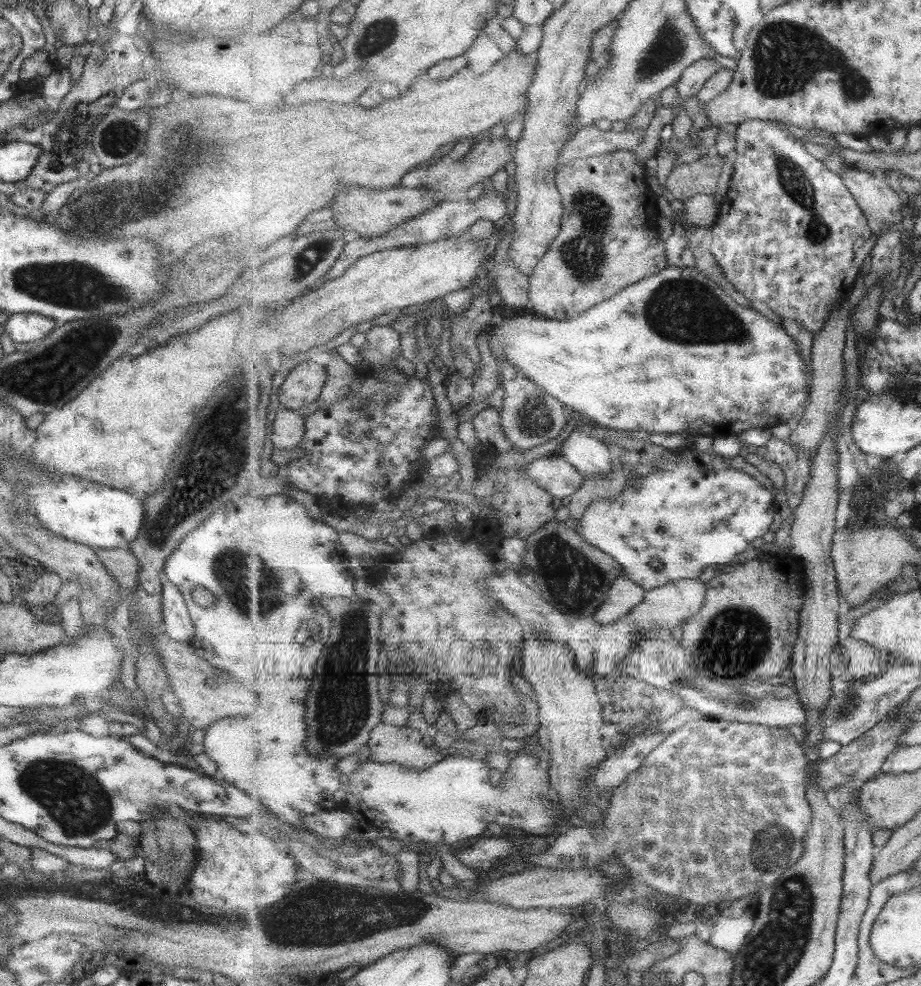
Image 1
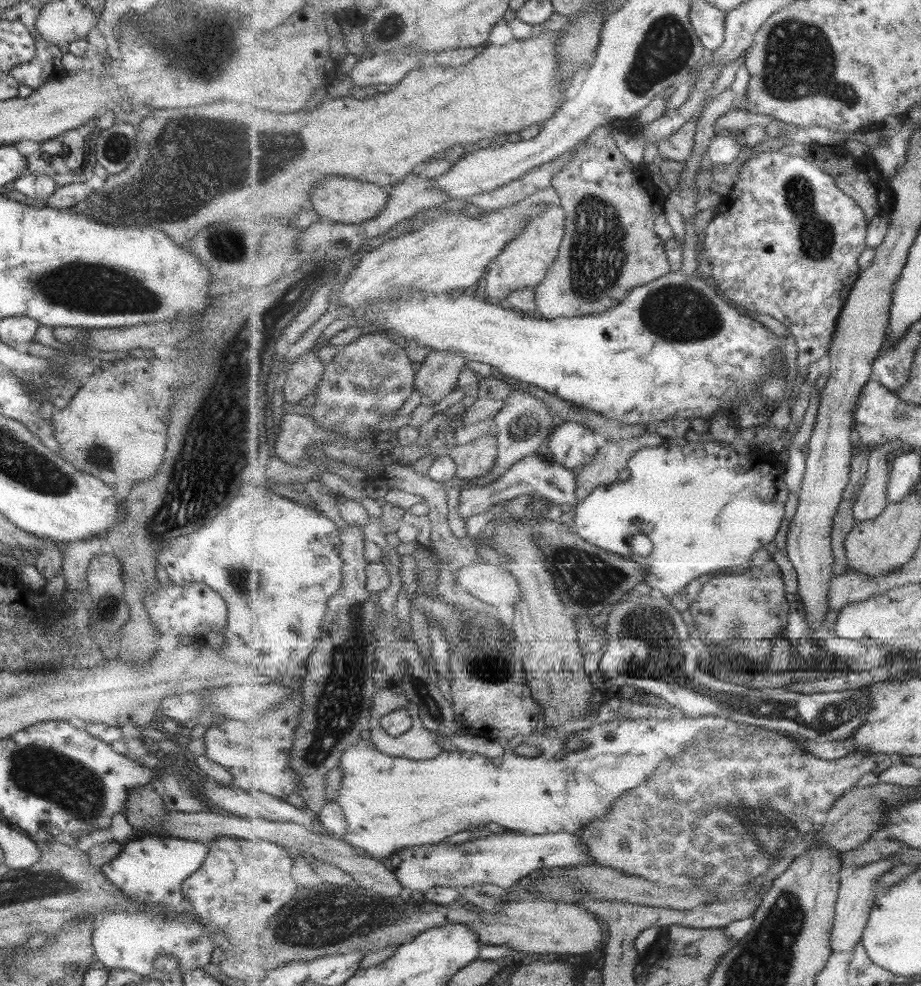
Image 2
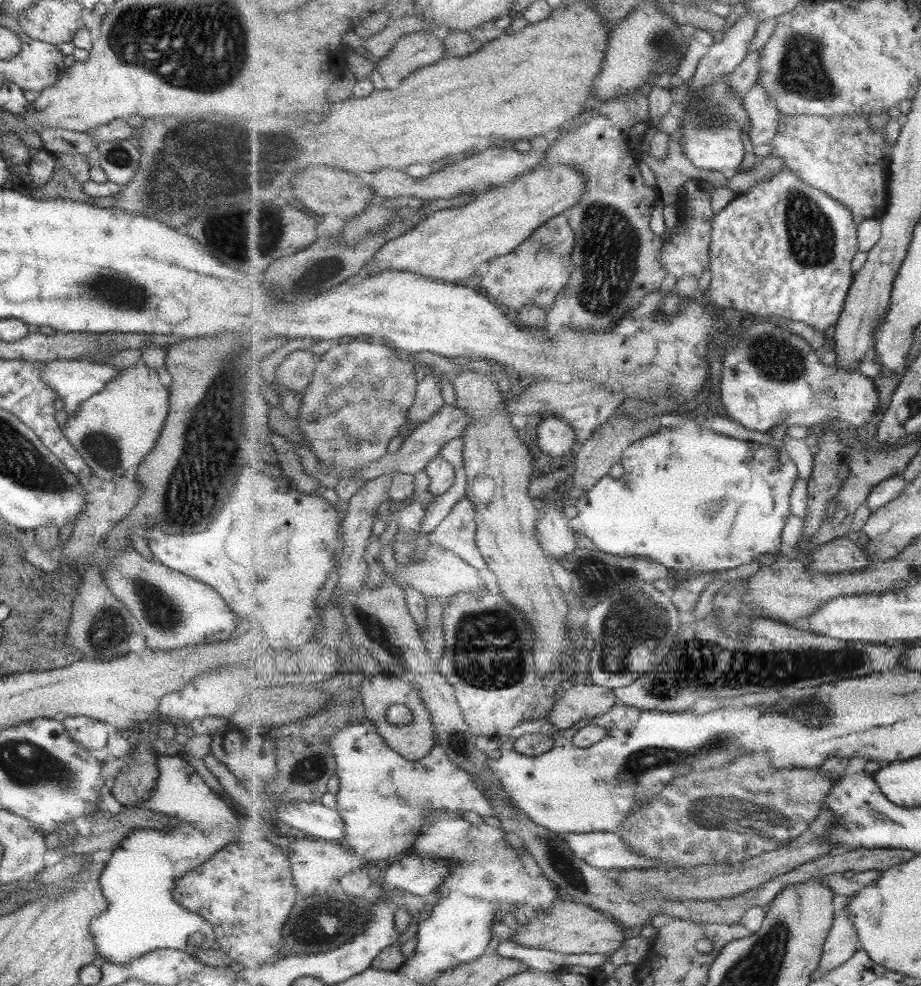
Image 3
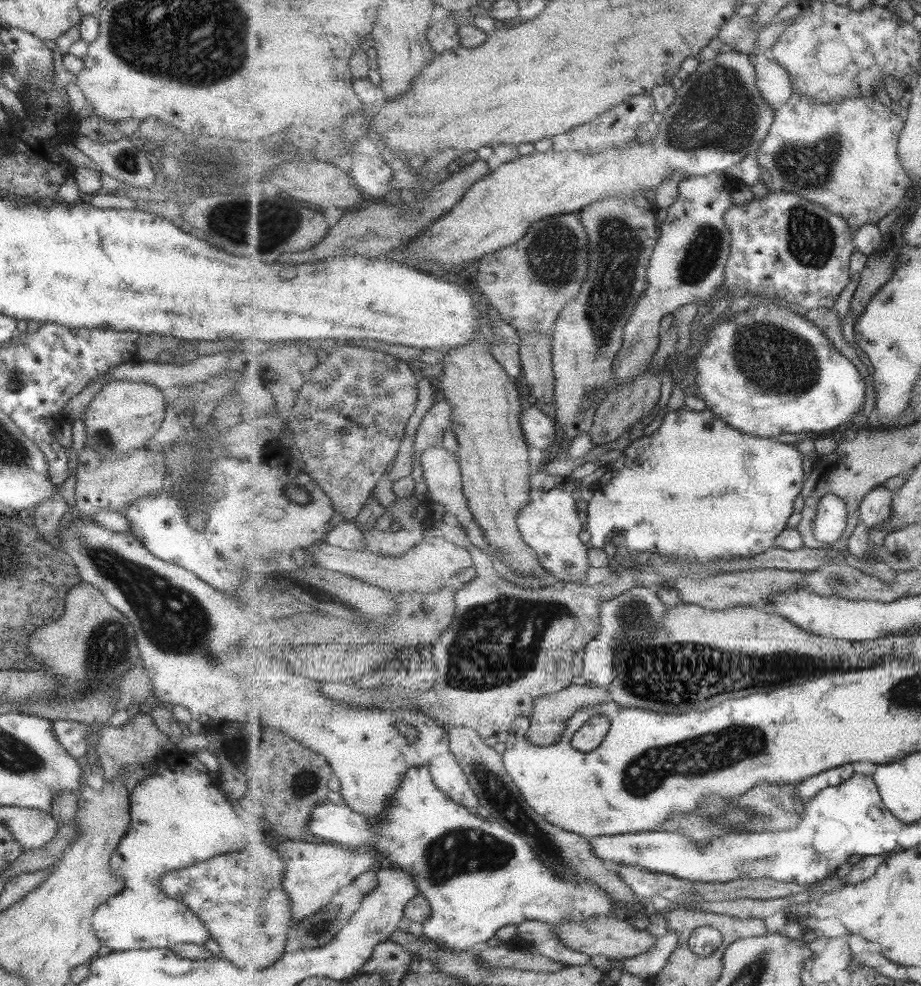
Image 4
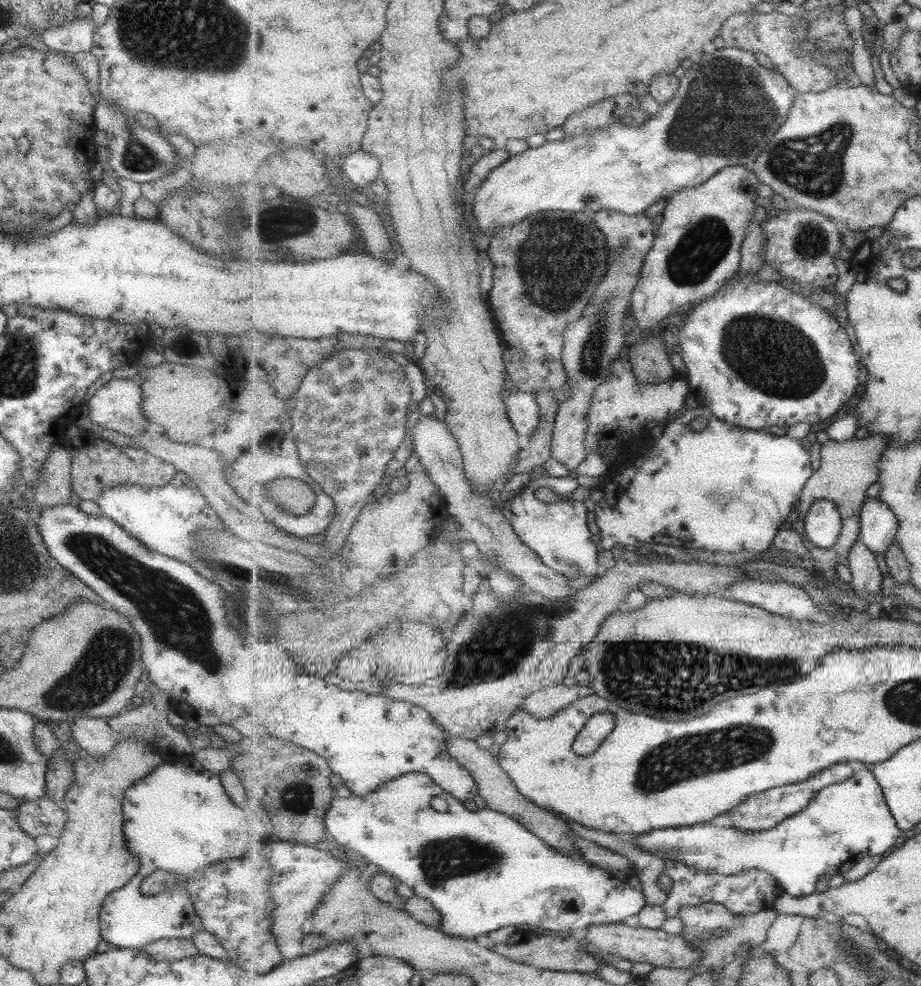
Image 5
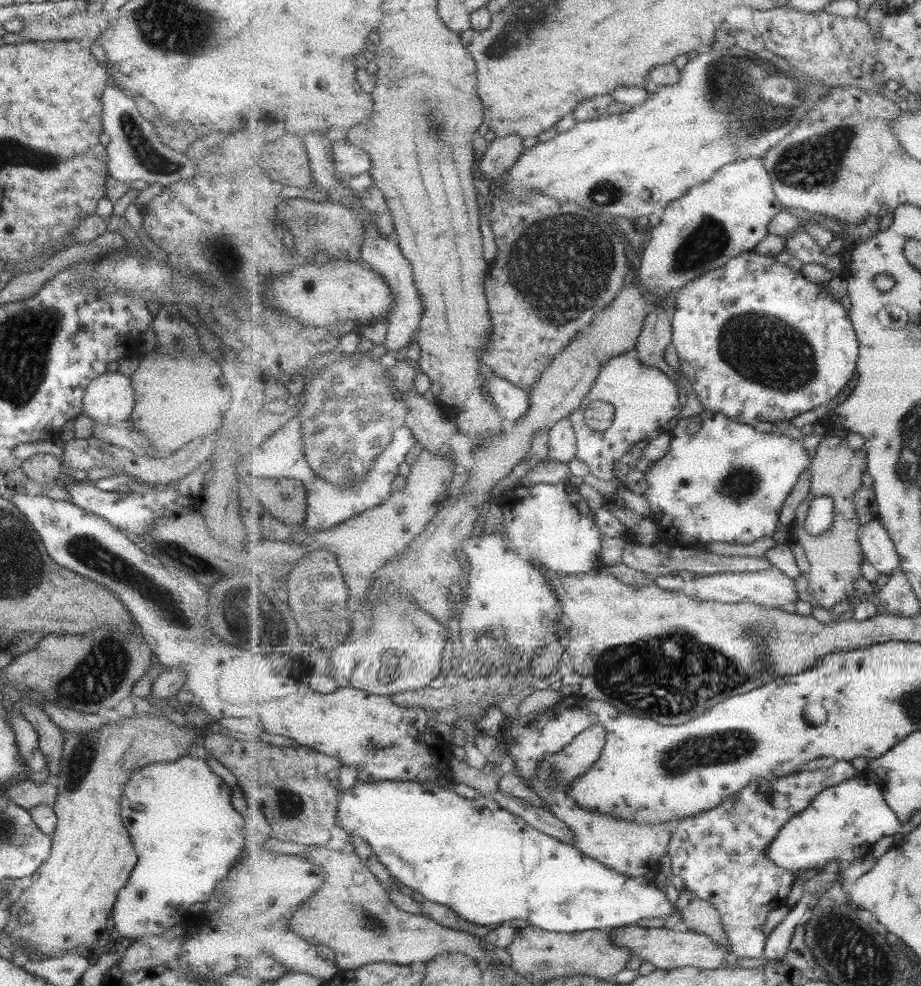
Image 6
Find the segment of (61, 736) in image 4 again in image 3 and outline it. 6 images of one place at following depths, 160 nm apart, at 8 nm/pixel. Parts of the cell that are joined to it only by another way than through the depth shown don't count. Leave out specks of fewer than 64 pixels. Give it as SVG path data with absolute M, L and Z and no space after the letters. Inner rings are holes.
M65 717L62 723L71 738L87 750L99 750L107 744L106 723L87 717Z

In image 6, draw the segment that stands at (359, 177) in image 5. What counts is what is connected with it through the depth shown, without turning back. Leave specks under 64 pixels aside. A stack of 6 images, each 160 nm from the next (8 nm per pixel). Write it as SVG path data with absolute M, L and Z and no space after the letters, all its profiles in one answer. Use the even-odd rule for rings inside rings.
M350 141L333 142L335 166L344 182L361 176L372 169L370 154Z

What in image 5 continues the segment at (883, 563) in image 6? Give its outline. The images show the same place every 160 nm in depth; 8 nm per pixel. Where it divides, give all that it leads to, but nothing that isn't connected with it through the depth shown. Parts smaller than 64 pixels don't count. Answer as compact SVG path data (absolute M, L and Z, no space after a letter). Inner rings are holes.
M879 497L868 498L865 502L865 506L862 509L862 538L863 544L867 545L873 552L881 554L883 557L886 555L887 549L896 543L897 534L899 533L899 521L900 518L895 514L873 514L873 504L877 504L877 508L881 508L881 504L885 502L879 502Z

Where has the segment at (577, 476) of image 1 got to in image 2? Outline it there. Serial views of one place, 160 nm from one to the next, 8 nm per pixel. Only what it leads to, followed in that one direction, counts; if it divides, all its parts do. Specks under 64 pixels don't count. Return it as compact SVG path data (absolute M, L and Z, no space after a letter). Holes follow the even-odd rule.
M533 453L515 463L499 479L488 485L474 484L468 490L459 489L459 502L457 504L458 514L465 522L471 515L484 516L488 508L506 501L513 500L517 496L537 493L547 503L553 503L563 508L575 508L579 503L577 499L575 474L572 469L566 468L556 462L547 461L546 457Z

